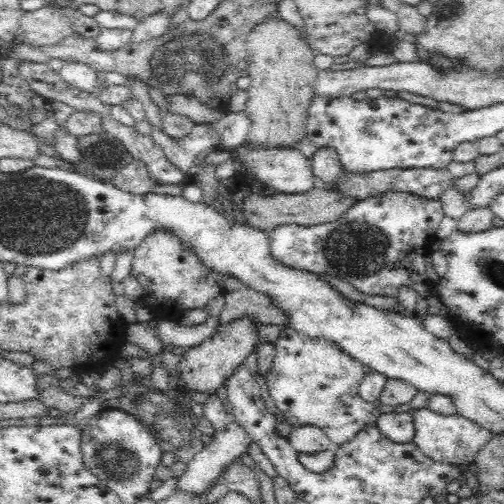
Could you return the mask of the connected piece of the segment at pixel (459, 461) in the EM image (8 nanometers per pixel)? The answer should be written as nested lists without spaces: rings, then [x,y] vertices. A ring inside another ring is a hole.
[[[424,408],[424,410],[412,409],[410,411],[412,412],[416,431],[413,442],[425,455],[428,455],[428,458],[432,458],[436,462],[463,467],[470,463],[476,453],[493,438],[492,434],[487,430],[481,429],[476,422],[469,421],[468,418],[458,414],[440,415],[428,408]]]

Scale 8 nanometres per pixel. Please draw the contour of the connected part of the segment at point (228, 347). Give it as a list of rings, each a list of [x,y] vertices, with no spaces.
[[[242,315],[237,319],[228,322],[227,325],[220,325],[220,328],[200,344],[190,347],[183,354],[180,360],[180,380],[187,388],[204,392],[205,394],[214,393],[214,391],[223,386],[225,378],[232,374],[232,371],[240,365],[244,365],[244,360],[257,350],[259,345],[258,332],[259,325],[250,315]]]

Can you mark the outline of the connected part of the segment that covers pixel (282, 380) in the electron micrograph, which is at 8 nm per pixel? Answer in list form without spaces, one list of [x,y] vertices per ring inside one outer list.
[[[290,323],[281,327],[274,344],[276,356],[263,378],[266,390],[285,422],[293,428],[317,426],[338,447],[354,438],[369,422],[377,422],[381,415],[378,403],[362,402],[357,391],[358,383],[369,370],[345,354],[340,345],[328,338],[308,337]]]

